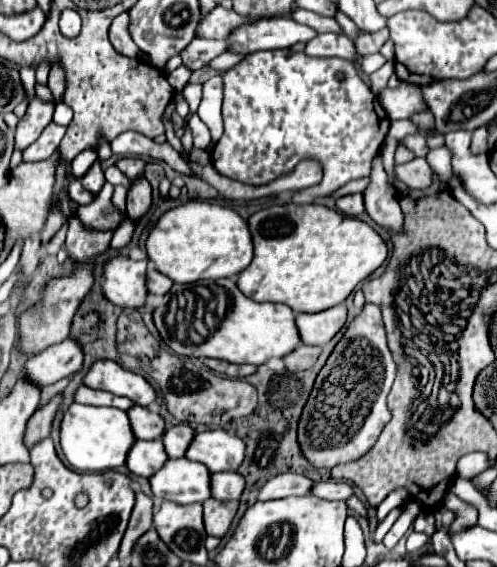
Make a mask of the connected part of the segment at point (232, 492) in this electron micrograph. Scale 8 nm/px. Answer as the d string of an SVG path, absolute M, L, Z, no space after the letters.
M213 473L213 483L211 483L211 497L219 501L231 501L239 499L245 489L245 477L241 473Z

